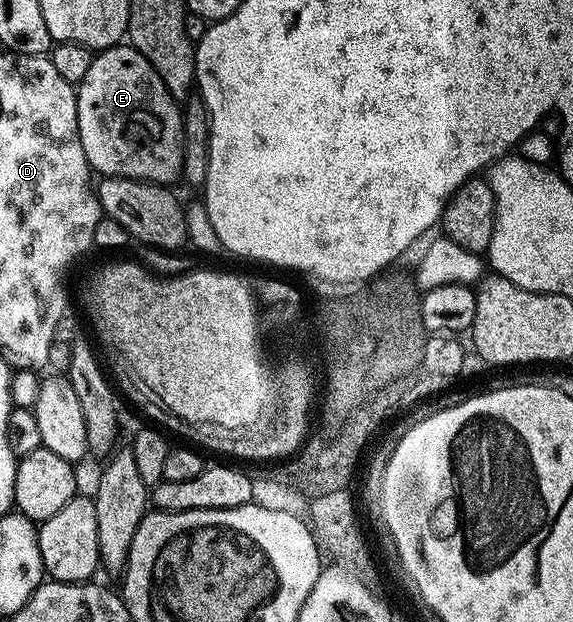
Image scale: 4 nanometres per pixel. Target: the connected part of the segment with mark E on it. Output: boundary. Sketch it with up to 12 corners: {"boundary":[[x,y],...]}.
{"boundary":[[131,45],[76,88],[85,160],[172,184],[183,115]]}

